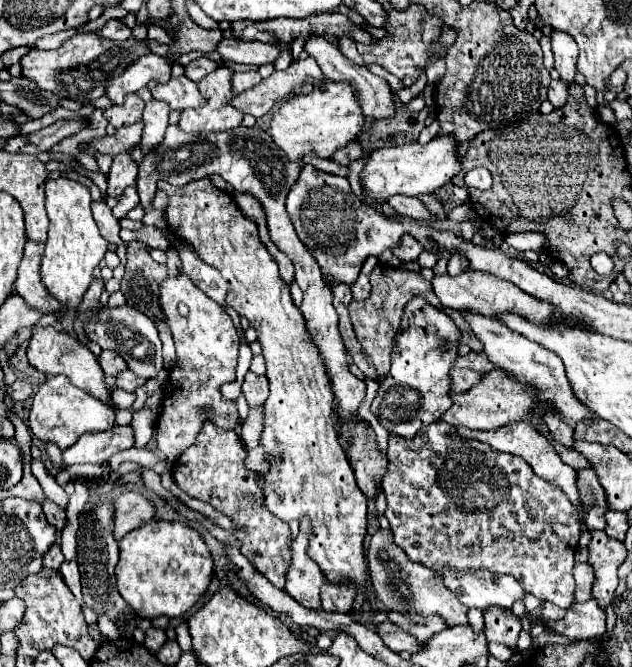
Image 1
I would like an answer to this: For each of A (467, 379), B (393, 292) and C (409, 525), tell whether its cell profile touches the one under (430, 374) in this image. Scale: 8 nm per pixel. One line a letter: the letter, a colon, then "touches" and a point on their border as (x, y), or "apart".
A: touches (450, 379)
B: touches (399, 327)
C: touches (417, 433)

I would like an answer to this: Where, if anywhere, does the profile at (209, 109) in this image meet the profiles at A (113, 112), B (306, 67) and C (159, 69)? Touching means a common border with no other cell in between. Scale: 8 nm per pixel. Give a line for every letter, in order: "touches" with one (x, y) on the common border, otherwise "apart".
A: apart
B: touches (234, 106)
C: apart

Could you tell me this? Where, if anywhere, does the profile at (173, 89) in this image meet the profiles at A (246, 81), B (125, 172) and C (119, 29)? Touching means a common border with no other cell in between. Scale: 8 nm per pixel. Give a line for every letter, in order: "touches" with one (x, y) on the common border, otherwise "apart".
A: apart
B: apart
C: apart

